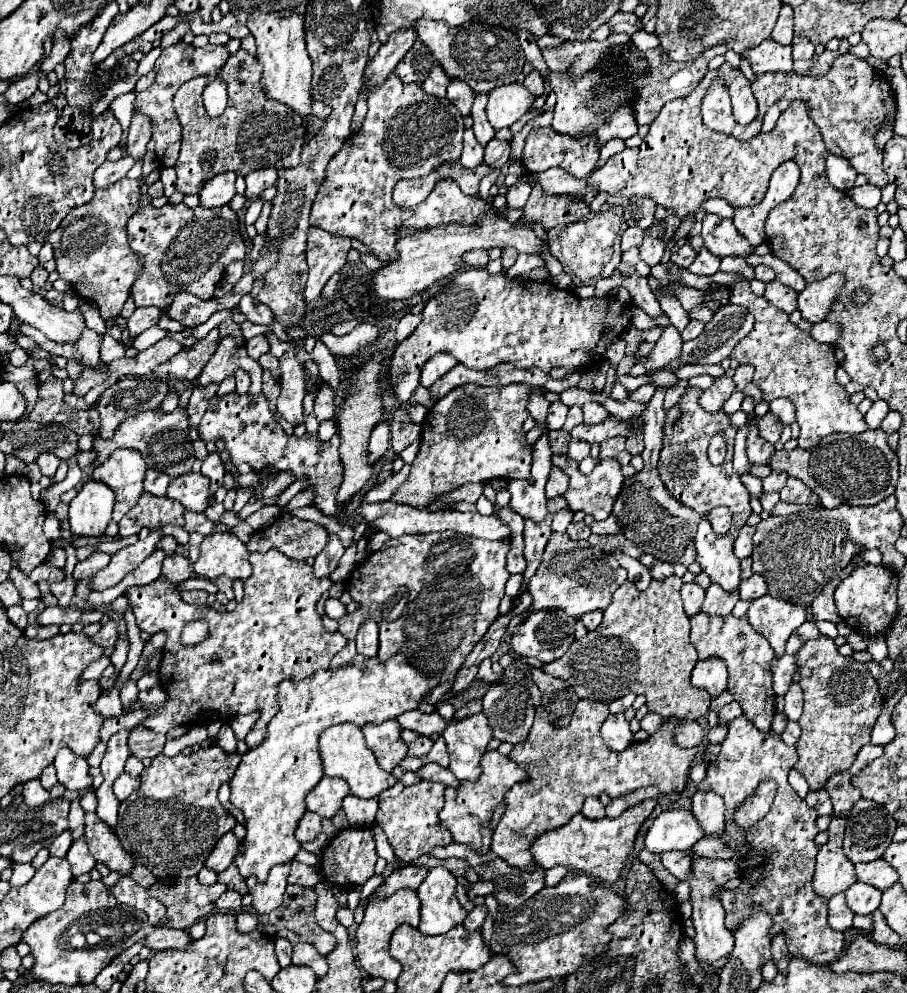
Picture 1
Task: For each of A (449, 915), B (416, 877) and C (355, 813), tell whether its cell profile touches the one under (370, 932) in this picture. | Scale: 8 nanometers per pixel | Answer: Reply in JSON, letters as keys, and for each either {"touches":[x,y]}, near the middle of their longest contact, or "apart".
{"A":{"touches":[419,907]},"B":{"touches":[392,893]},"C":"apart"}

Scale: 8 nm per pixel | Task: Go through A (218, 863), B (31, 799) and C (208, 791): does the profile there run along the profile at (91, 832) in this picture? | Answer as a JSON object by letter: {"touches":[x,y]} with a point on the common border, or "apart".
{"A":"apart","B":"apart","C":{"touches":[122,846]}}

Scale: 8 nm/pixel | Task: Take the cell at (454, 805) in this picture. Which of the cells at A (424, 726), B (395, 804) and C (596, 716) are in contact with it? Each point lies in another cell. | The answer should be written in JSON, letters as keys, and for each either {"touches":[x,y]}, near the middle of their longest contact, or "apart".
{"A":"apart","B":{"touches":[438,817]},"C":{"touches":[517,782]}}

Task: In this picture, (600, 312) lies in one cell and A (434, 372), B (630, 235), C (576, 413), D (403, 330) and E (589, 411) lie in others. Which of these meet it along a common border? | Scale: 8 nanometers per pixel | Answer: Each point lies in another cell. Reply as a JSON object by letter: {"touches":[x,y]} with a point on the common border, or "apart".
{"A":{"touches":[432,356]},"B":"apart","C":"apart","D":{"touches":[413,330]},"E":"apart"}

